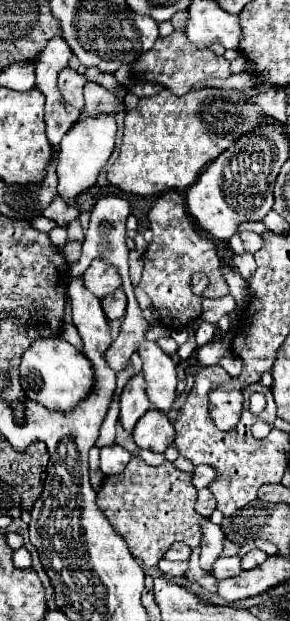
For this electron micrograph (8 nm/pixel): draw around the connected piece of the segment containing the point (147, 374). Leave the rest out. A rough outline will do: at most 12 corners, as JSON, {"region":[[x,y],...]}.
{"region":[[155,342],[139,344],[151,406],[169,412],[175,362]]}

